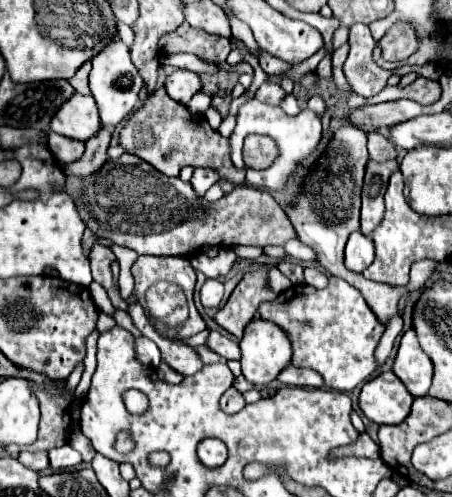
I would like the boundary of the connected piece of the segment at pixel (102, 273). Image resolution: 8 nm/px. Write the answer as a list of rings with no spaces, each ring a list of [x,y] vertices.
[[[94,242],[94,246],[90,248],[90,254],[88,254],[94,280],[106,288],[108,298],[112,300],[112,304],[114,304],[116,308],[126,310],[128,304],[126,304],[126,300],[120,298],[118,284],[114,282],[114,278],[112,278],[112,274],[110,274],[110,262],[112,262],[114,258],[116,258],[116,256],[112,254],[112,250],[106,248],[106,246],[102,246],[100,242]]]

